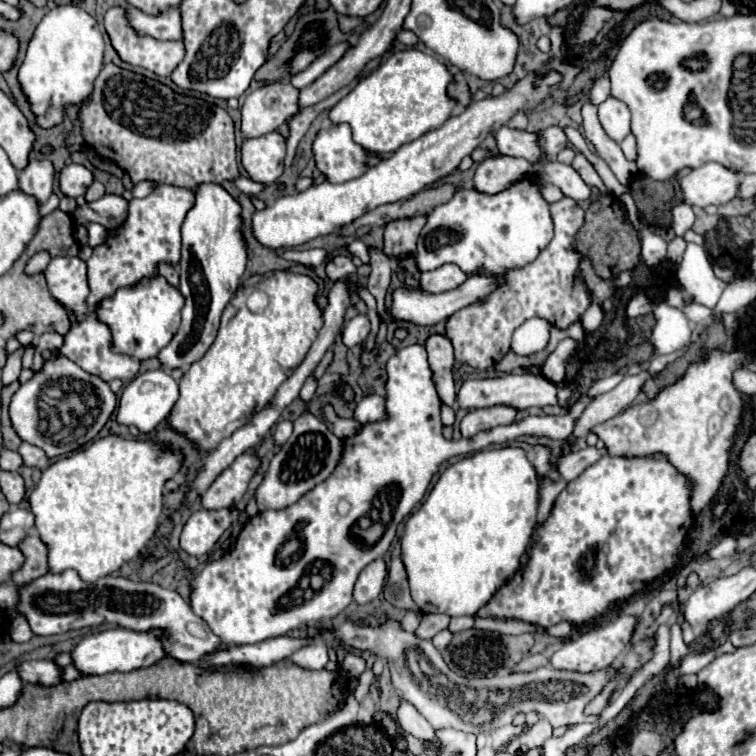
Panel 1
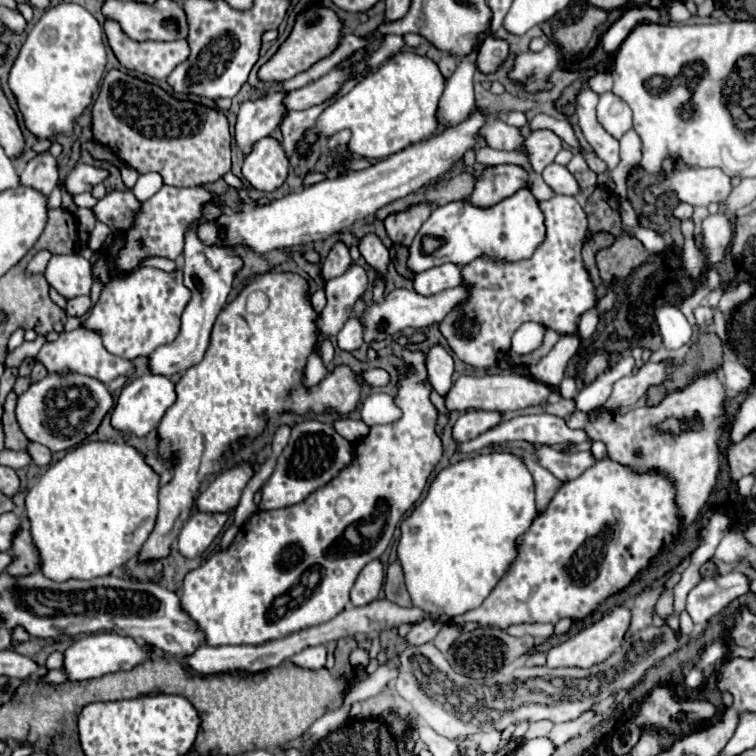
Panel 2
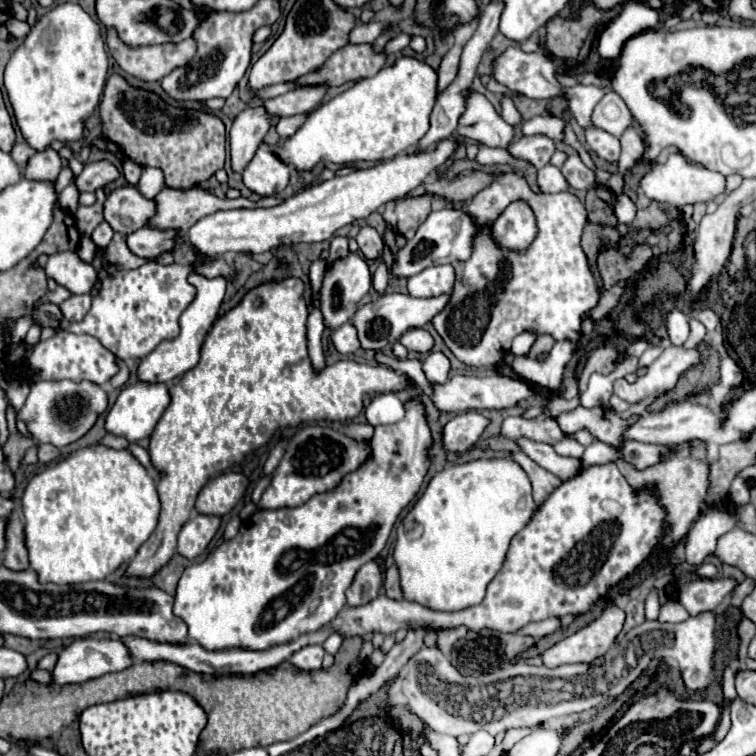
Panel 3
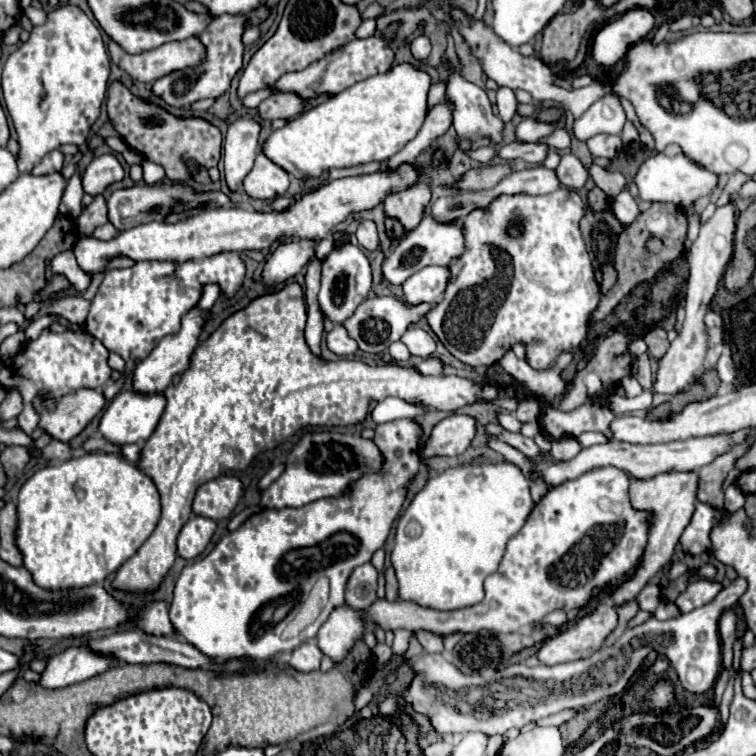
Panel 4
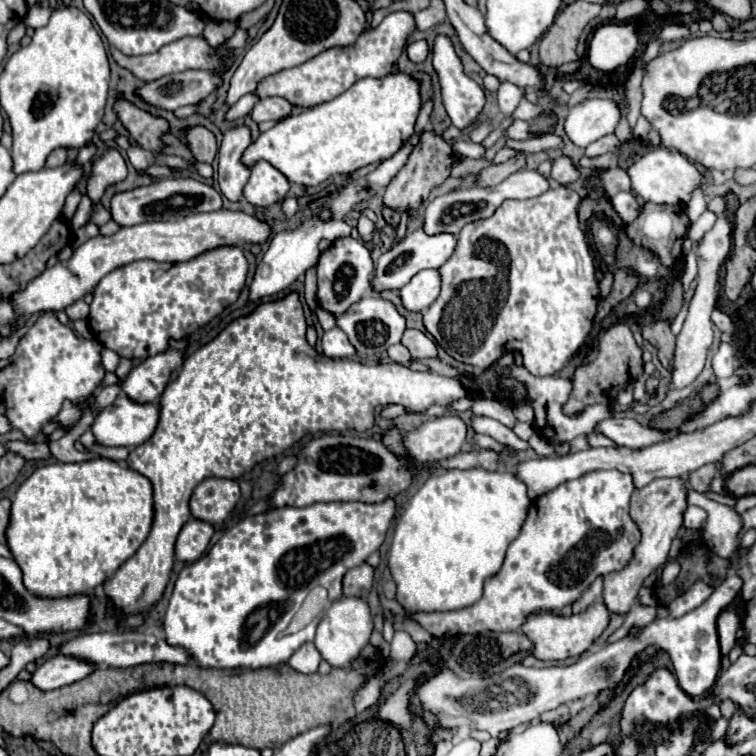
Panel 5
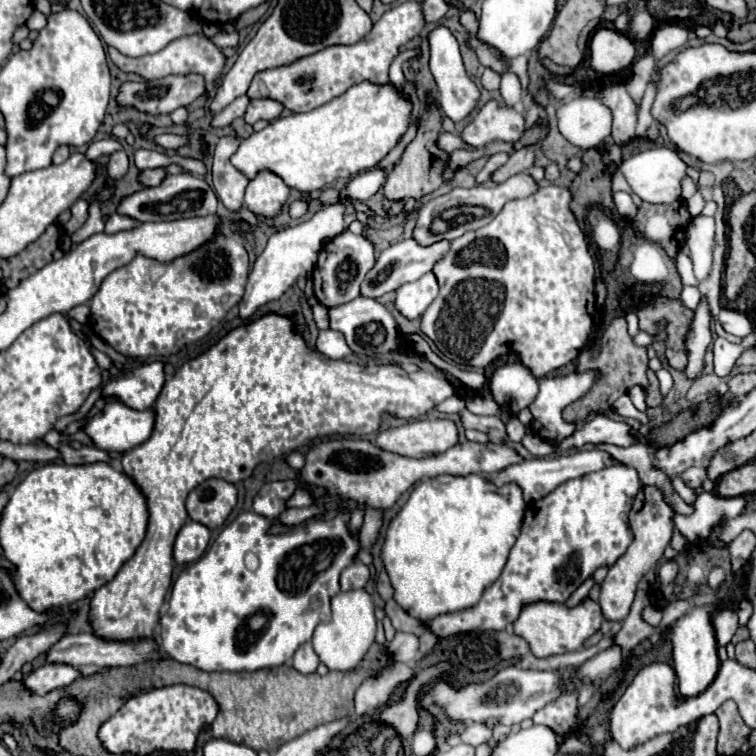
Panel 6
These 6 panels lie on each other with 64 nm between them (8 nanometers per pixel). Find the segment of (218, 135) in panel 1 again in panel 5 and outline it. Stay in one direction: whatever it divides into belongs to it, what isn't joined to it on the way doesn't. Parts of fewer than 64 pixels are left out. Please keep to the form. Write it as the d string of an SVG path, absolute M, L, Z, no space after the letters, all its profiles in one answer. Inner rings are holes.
M118 102L116 112L122 120L122 124L128 128L130 136L146 150L150 152L160 152L162 140L160 134L168 132L168 122L162 118L154 118L148 112L128 104L128 102ZM196 126L196 128L190 128L188 130L188 142L190 142L190 150L192 150L192 156L200 162L212 162L216 158L216 138L210 130L202 128L202 126Z

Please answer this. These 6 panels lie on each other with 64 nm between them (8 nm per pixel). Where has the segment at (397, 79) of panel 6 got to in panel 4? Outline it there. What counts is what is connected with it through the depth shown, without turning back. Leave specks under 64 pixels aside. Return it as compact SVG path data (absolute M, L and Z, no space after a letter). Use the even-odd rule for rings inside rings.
M426 36L414 38L412 44L410 44L410 52L412 52L412 56L414 56L416 60L420 60L420 62L426 60L428 54L430 54L430 40L428 40Z

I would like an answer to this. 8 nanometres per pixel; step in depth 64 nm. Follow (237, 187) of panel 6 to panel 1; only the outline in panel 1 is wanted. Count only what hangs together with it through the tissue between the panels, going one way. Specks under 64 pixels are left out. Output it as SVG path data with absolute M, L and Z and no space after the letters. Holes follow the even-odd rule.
M268 84L248 94L240 106L244 138L264 136L274 132L298 112L298 92L292 84Z

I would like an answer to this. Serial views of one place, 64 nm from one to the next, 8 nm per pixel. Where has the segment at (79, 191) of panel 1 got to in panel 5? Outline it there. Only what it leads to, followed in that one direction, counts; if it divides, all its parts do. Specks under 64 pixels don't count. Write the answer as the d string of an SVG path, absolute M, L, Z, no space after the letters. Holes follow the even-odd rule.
M116 148L106 150L106 154L94 162L92 174L88 178L88 198L92 200L92 204L100 202L106 186L124 180L126 174L128 174L128 168L120 150Z

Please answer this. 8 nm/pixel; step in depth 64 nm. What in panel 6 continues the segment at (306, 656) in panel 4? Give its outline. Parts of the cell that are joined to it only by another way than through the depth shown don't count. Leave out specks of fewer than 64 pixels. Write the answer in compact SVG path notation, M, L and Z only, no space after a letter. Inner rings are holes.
M310 642L302 644L302 646L296 650L296 654L292 656L292 666L294 666L298 672L302 672L302 674L316 672L316 666L318 666L318 664L320 664L320 660L318 660L318 656L316 656L316 652L314 652L314 648L312 648Z

